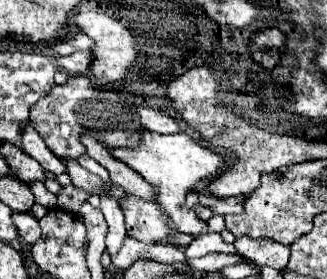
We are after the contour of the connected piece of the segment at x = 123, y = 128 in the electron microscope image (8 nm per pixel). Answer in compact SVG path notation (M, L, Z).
M73 76L65 84L55 86L49 96L41 98L31 108L29 122L59 158L79 160L85 156L87 152L81 144L83 134L93 136L97 142L109 148L137 148L141 142L141 122L137 120L137 108L135 104L125 102L125 94L115 94L115 90L93 88L89 76Z

